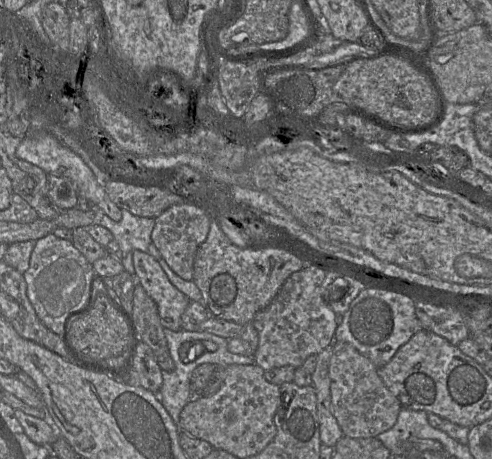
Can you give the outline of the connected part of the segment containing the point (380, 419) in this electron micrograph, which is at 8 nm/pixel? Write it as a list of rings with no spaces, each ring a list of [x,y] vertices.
[[[338,341],[329,362],[332,412],[344,435],[373,438],[391,429],[402,409],[378,374],[378,368],[351,344]]]

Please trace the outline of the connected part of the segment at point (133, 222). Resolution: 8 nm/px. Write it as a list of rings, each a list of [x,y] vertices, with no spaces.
[[[122,210],[122,219],[119,222],[113,221],[104,214],[100,225],[113,234],[122,251],[121,263],[124,269],[135,277],[133,253],[135,250],[148,253],[148,247],[152,243],[151,234],[155,218],[138,217],[127,210]]]

